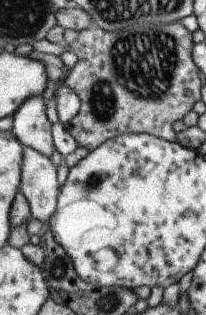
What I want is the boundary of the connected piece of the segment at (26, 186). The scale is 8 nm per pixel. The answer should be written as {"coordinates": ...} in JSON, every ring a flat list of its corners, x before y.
{"coordinates":[[23,147,18,191,27,201,30,218,46,227,51,214,55,212,57,194,57,174,55,166,43,154]]}

